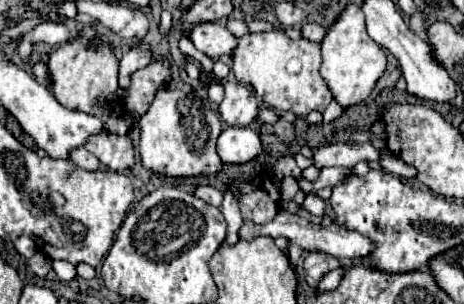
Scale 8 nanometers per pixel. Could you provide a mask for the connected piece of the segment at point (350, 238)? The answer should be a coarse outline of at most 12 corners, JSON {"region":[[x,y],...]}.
{"region":[[280,210],[264,226],[242,222],[240,236],[284,236],[310,250],[322,248],[338,260],[370,254],[362,234]]}

